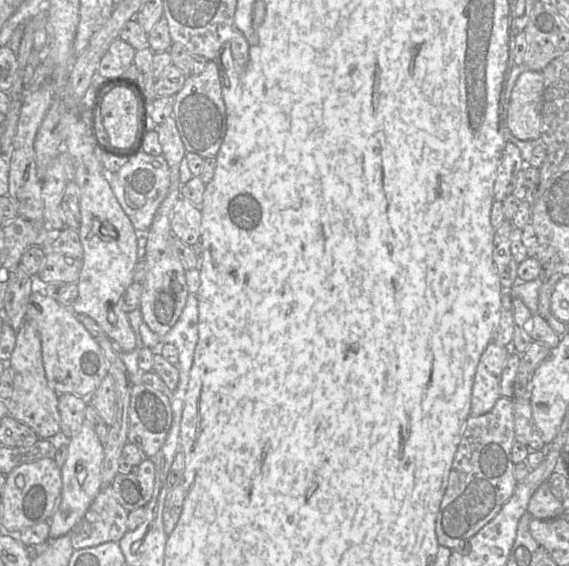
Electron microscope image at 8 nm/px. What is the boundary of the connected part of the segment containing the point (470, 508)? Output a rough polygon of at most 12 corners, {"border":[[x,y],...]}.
{"border":[[514,398],[469,416],[436,516],[457,548],[518,483]]}

